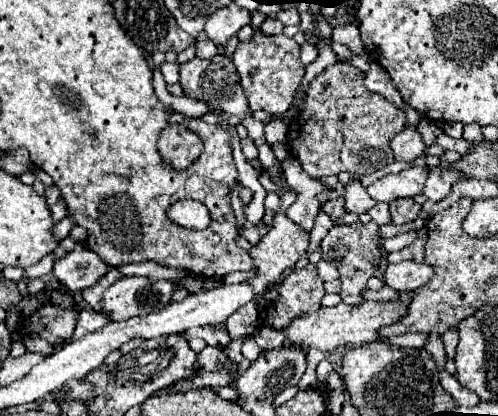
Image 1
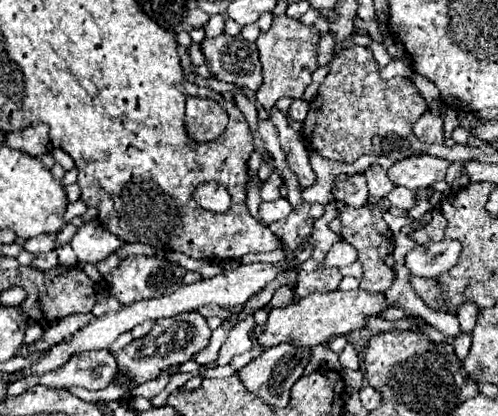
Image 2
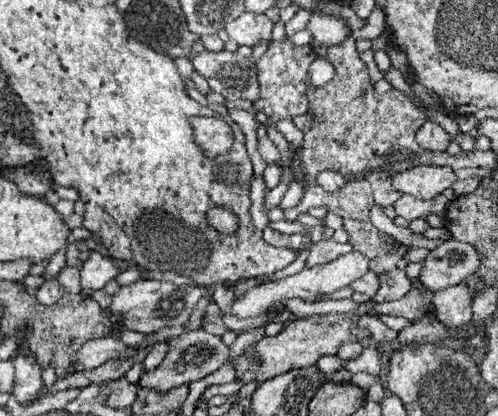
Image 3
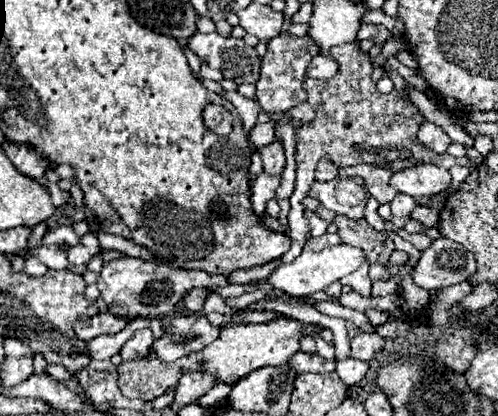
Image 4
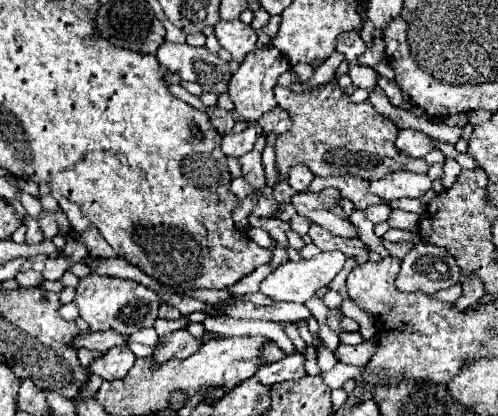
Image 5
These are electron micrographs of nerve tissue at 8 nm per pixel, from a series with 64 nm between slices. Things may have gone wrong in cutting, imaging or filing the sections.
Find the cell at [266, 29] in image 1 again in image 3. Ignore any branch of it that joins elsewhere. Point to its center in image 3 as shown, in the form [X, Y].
[298, 24]

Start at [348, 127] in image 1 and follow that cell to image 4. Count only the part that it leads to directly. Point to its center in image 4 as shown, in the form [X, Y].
[354, 124]

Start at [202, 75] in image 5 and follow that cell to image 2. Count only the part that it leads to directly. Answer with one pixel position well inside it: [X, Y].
[230, 59]

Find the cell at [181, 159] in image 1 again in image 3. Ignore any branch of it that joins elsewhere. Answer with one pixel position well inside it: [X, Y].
[214, 137]

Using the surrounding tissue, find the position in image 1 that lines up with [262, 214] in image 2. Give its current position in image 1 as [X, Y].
[243, 232]

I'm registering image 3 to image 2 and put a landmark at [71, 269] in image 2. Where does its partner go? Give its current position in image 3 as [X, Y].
[83, 299]

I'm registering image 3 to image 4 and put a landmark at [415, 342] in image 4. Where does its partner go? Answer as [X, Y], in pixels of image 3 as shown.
[428, 343]

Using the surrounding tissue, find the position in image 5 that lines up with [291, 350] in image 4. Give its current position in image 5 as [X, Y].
[274, 361]

